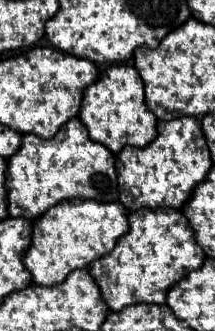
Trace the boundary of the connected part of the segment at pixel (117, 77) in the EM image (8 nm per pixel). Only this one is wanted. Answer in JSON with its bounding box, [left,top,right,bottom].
[79,64,157,154]

